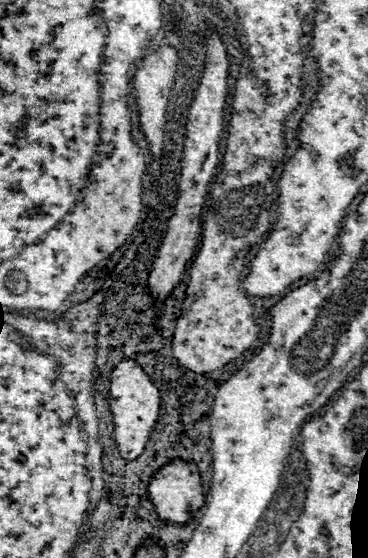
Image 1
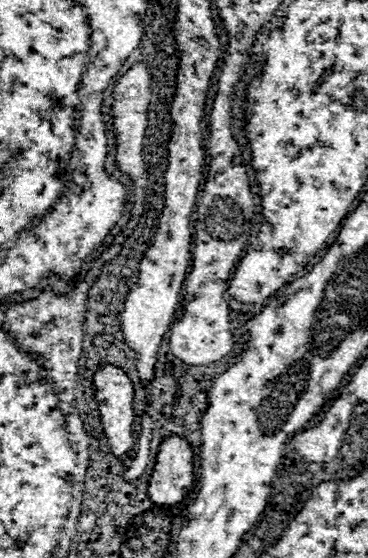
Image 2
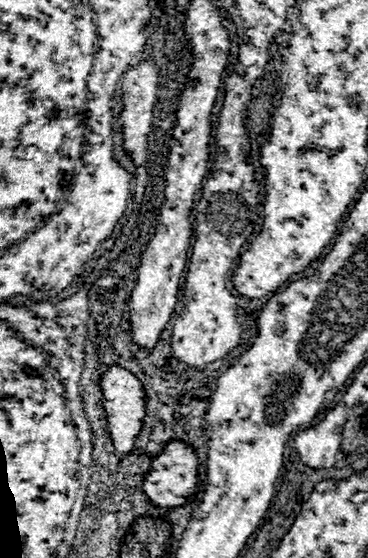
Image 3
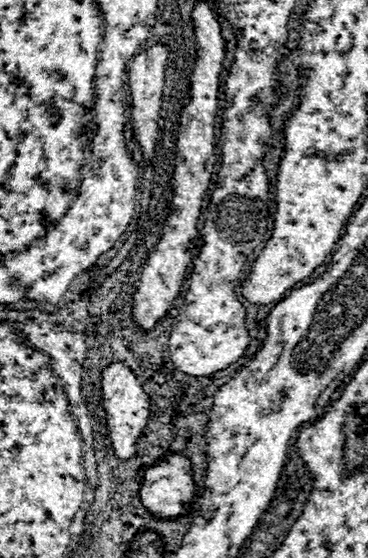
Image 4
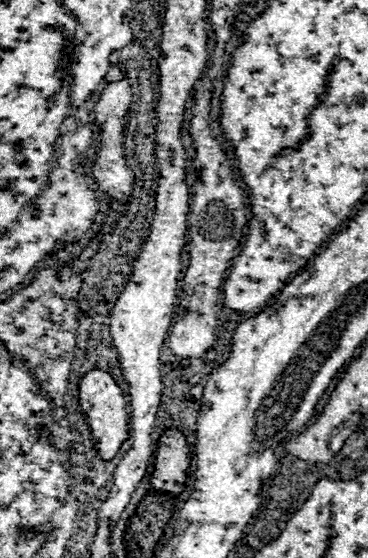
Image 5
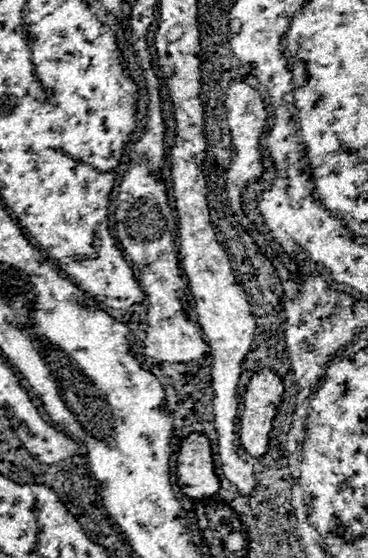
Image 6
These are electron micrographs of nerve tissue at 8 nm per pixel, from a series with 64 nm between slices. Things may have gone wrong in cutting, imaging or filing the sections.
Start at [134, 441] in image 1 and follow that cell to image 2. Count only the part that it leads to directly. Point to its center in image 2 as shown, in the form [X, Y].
[113, 392]

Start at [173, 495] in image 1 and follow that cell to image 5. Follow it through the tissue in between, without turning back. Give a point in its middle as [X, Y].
[172, 463]

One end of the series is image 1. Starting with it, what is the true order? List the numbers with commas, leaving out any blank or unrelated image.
1, 4, 3, 2, 6, 5

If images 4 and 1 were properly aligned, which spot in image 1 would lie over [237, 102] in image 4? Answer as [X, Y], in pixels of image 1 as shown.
[239, 104]

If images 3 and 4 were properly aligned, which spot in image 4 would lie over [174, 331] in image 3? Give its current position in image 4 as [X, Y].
[170, 336]

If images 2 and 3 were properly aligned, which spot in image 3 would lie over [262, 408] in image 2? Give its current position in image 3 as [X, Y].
[263, 407]

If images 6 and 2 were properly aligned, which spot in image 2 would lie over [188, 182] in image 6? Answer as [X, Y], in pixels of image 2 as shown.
[177, 182]

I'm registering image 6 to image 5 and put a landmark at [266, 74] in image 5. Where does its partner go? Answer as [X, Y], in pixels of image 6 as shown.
[102, 72]

